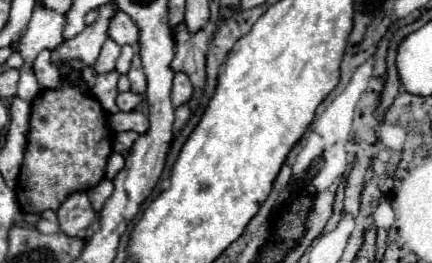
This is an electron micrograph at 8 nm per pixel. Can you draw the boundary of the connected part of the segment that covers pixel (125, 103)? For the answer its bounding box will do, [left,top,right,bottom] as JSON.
[116,91,144,111]

